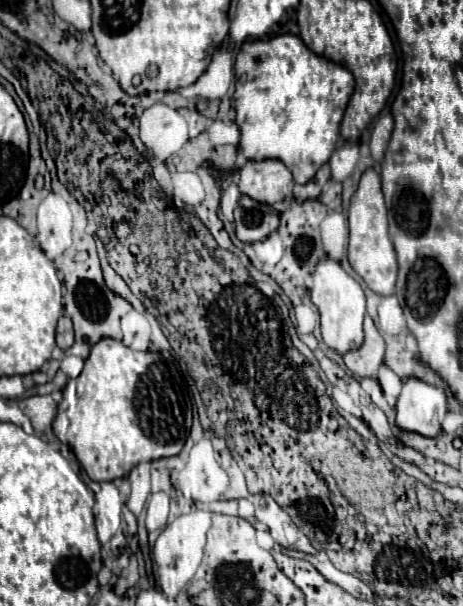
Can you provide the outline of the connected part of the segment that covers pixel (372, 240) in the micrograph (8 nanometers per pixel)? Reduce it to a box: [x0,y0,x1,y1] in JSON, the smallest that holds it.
[349,169,397,295]

